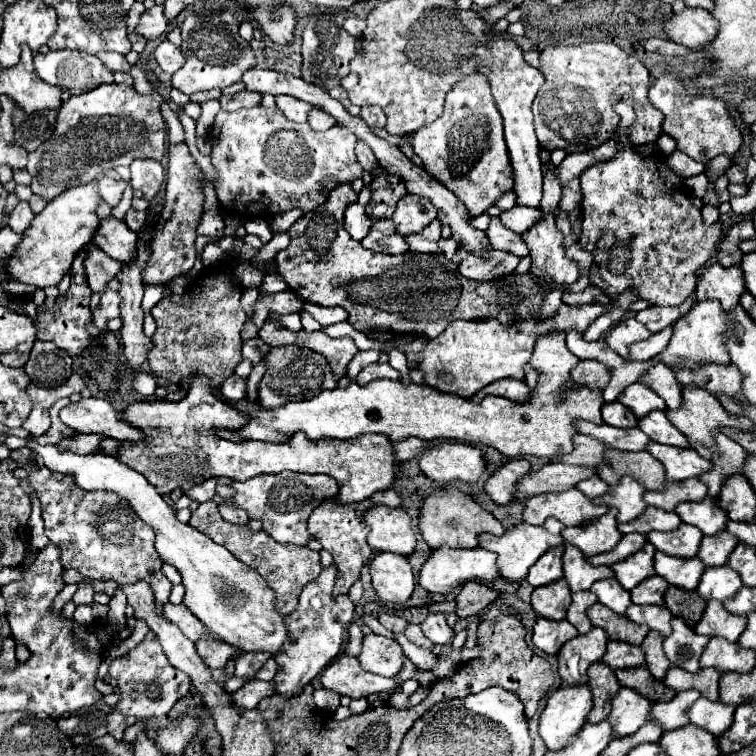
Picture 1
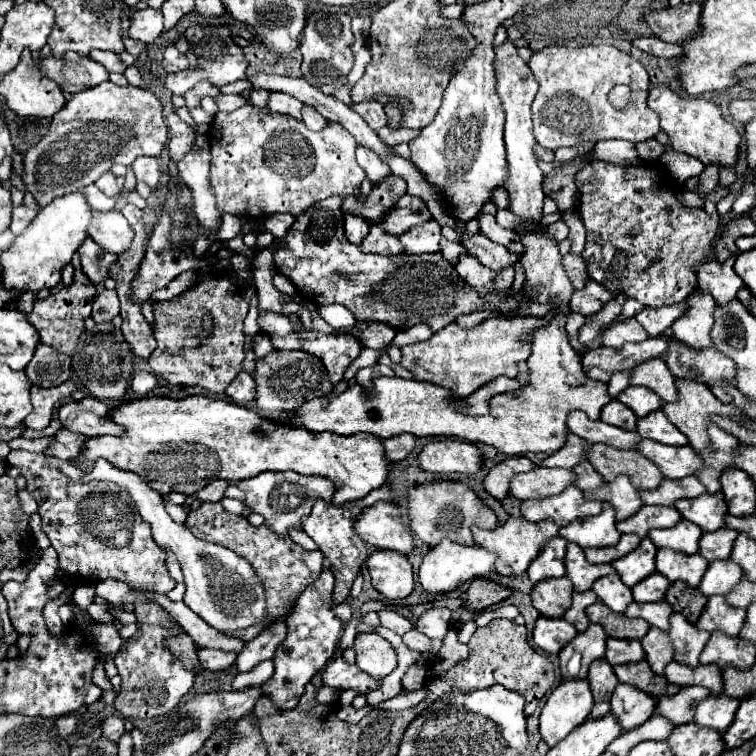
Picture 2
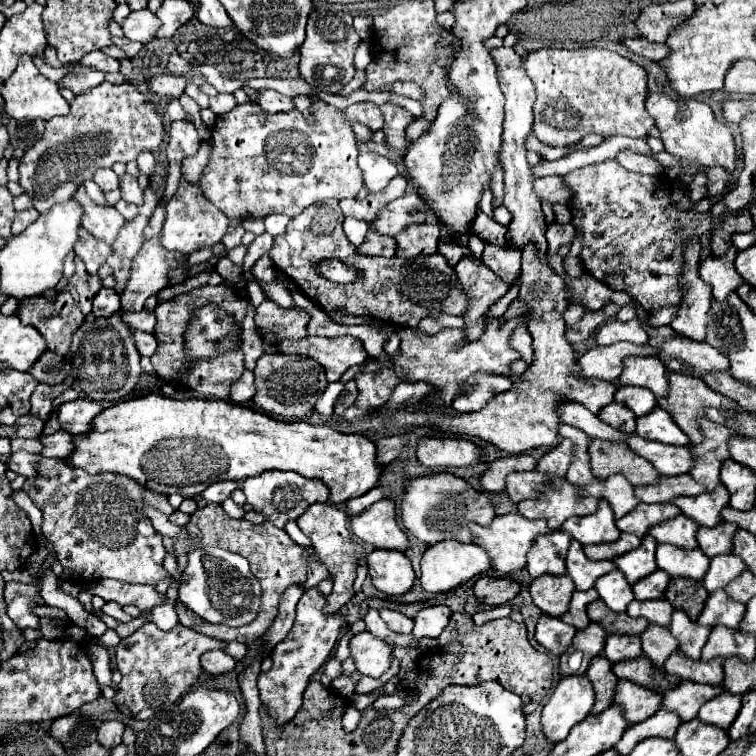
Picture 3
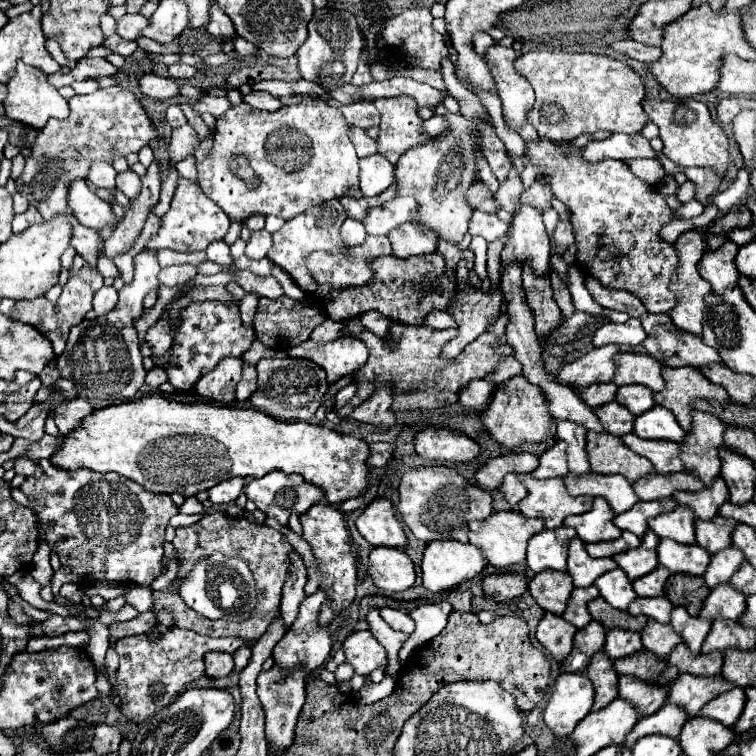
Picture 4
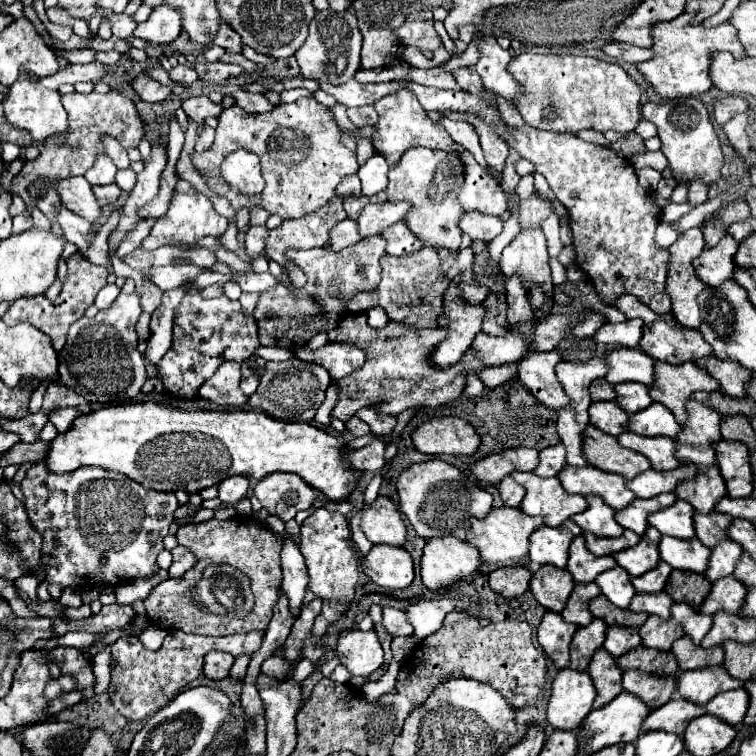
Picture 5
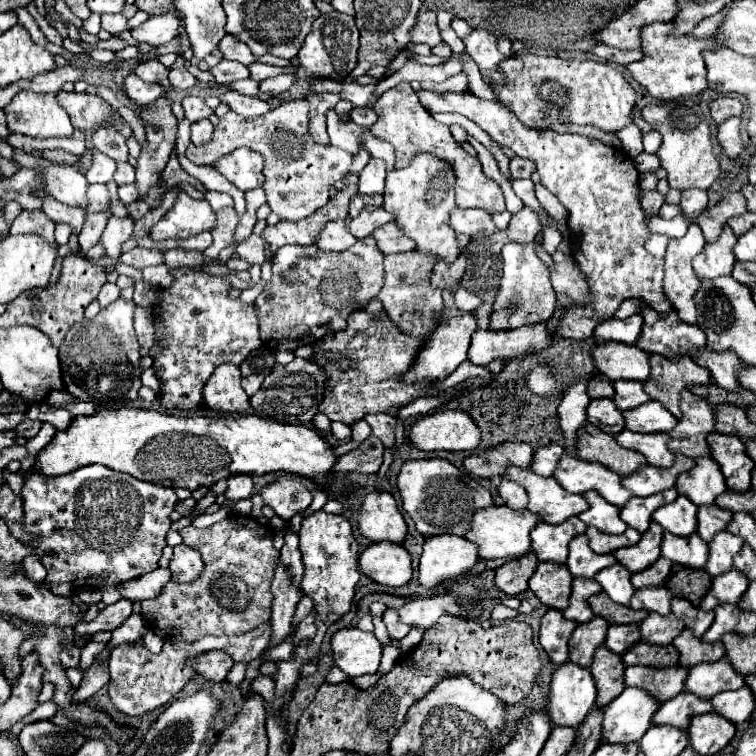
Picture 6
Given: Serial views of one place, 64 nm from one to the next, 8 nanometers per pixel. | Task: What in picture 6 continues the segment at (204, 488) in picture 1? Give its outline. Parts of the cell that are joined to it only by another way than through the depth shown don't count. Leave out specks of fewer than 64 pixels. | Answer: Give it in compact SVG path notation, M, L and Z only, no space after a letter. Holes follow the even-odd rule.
M232 476L230 486L224 494L228 500L242 500L242 498L250 498L252 492L254 492L252 476Z

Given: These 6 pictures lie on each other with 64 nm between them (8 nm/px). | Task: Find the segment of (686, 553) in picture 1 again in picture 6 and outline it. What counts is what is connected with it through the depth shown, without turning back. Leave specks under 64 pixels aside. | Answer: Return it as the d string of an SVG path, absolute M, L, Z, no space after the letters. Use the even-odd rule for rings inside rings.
M678 496L674 502L664 504L660 510L656 510L652 516L664 530L676 536L690 536L696 532L696 512L698 506L692 504L690 498Z

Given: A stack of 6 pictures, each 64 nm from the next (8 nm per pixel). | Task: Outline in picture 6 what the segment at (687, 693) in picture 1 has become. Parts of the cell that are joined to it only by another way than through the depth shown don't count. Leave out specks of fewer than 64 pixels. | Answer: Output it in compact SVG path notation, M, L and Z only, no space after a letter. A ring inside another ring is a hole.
M724 656L716 662L704 662L690 668L686 678L686 690L700 698L712 698L724 690L738 690L744 686L744 676L736 674L730 660Z

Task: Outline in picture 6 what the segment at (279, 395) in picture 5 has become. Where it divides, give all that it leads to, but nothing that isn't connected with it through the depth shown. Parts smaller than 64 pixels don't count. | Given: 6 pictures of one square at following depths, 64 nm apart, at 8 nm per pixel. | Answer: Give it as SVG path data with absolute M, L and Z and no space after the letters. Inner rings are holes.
M294 358L290 364L282 366L276 364L276 368L268 374L262 388L250 398L250 404L256 414L262 418L278 420L282 424L310 424L314 414L318 412L318 404L322 400L324 390L324 374L320 372L318 364L304 358Z

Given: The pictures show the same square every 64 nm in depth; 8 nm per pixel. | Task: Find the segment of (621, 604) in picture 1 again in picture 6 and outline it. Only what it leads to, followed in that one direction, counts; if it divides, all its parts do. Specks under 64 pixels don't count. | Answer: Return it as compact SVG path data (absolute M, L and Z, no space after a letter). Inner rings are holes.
M614 564L614 566L608 566L604 570L600 570L596 576L594 576L596 582L600 582L602 590L618 604L624 604L628 606L630 604L630 598L634 594L634 586L630 582L630 572L622 566L622 564Z

